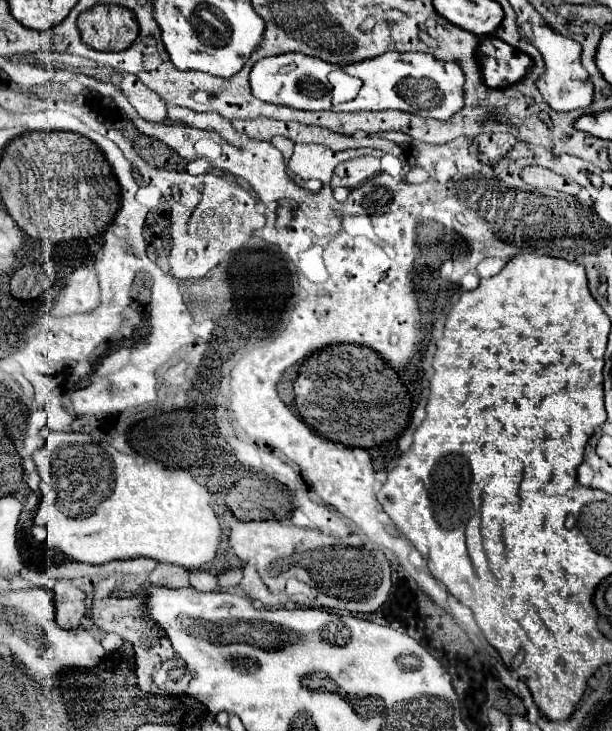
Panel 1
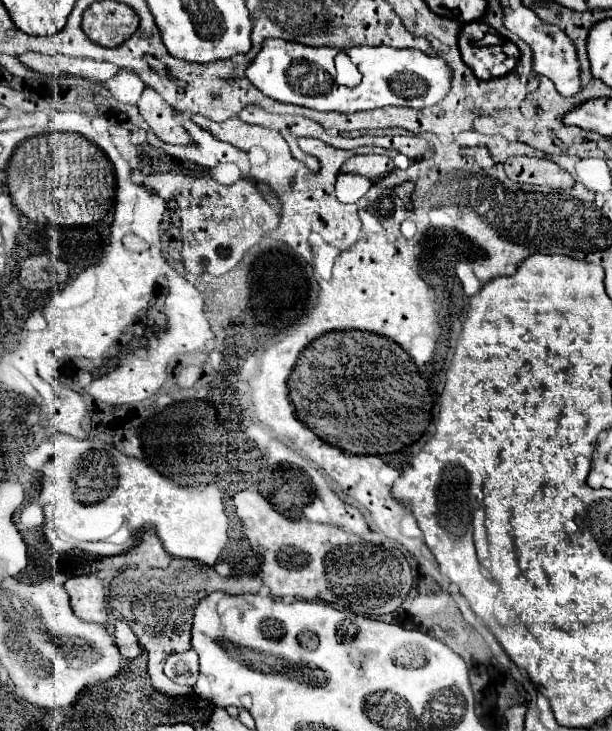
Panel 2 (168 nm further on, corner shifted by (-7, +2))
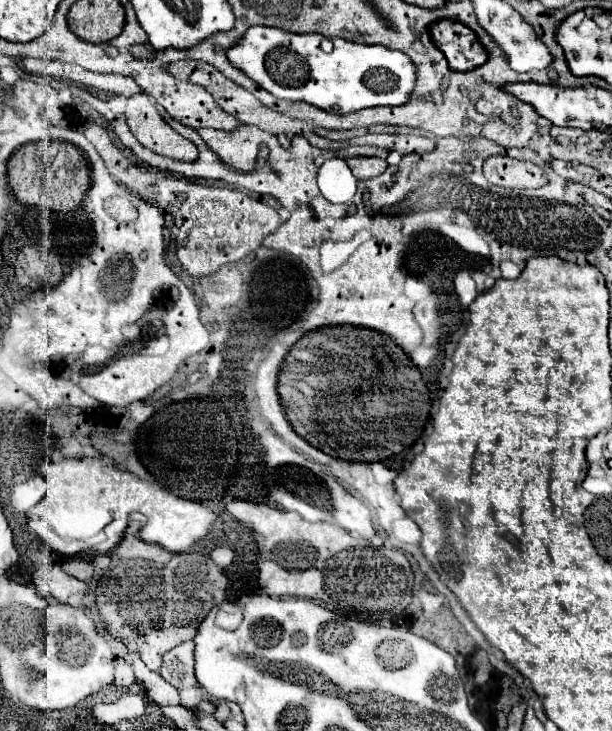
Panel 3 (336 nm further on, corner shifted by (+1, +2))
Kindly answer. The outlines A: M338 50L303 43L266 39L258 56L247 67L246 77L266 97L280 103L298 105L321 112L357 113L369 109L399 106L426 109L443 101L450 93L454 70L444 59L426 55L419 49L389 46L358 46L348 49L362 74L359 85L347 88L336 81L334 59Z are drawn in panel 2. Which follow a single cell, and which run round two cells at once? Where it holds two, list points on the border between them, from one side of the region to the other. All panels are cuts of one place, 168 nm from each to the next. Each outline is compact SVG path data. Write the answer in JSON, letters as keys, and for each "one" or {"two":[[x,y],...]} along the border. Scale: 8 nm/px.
{"A":"one"}

